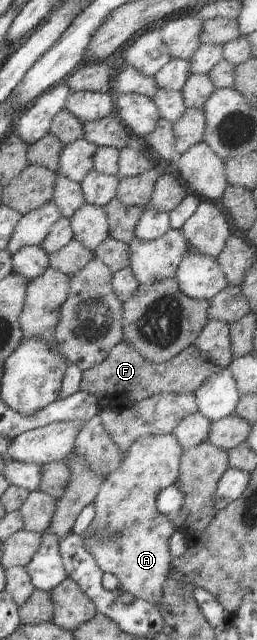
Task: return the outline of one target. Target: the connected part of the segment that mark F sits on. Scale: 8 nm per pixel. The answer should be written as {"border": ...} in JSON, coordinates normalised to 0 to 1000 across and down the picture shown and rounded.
{"border":[[[479,531],[428,545],[420,559],[397,569],[327,580],[311,611],[339,613],[381,623],[436,622],[436,619],[498,613],[506,622],[529,627],[638,614],[732,616],[755,614],[755,609],[794,600],[794,594],[809,594],[825,584],[856,578],[868,575],[825,569],[802,559],[802,553],[778,553],[778,547],[755,544],[755,539],[720,544],[646,566],[599,569]]]}

